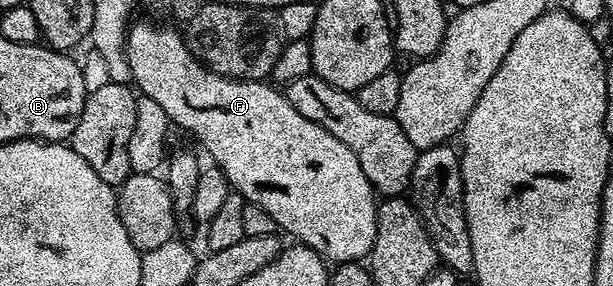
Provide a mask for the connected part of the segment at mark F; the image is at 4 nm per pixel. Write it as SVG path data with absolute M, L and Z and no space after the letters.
M136 20L129 25L128 43L124 46L124 50L128 53L128 63L130 64L130 72L132 73L132 82L135 89L143 97L153 98L166 112L169 123L173 127L181 126L184 130L192 130L193 136L204 145L205 152L212 157L209 159L219 166L222 173L226 176L229 187L235 193L241 194L245 202L253 202L258 204L258 208L263 208L274 219L277 227L281 231L285 230L292 237L292 240L295 240L301 246L310 247L313 252L332 264L360 262L367 259L371 255L374 236L376 235L378 195L372 189L370 180L366 180L366 172L362 172L362 164L358 164L358 156L354 156L354 152L350 152L350 148L346 148L346 144L342 144L342 140L330 136L330 132L326 132L326 128L314 124L314 120L306 120L306 116L302 116L302 112L298 112L298 108L294 108L294 104L290 104L290 100L285 98L275 85L272 85L273 87L267 86L269 83L264 80L259 82L241 82L238 78L224 78L220 74L215 74L214 71L206 69L193 56L185 35L181 31L179 34L178 31L171 30L168 26L155 26L155 21L146 21L150 22L139 22L139 20Z

